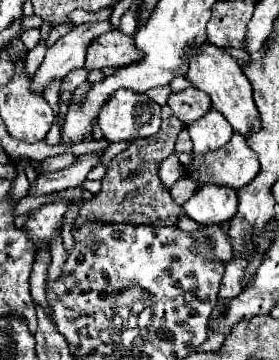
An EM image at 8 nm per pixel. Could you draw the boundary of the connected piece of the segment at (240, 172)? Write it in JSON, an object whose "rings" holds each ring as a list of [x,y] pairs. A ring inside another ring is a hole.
{"rings":[[[235,134],[225,148],[211,152],[205,160],[195,158],[195,170],[189,170],[189,176],[201,184],[219,184],[239,190],[249,184],[259,172],[257,154],[249,148],[247,138]]]}

